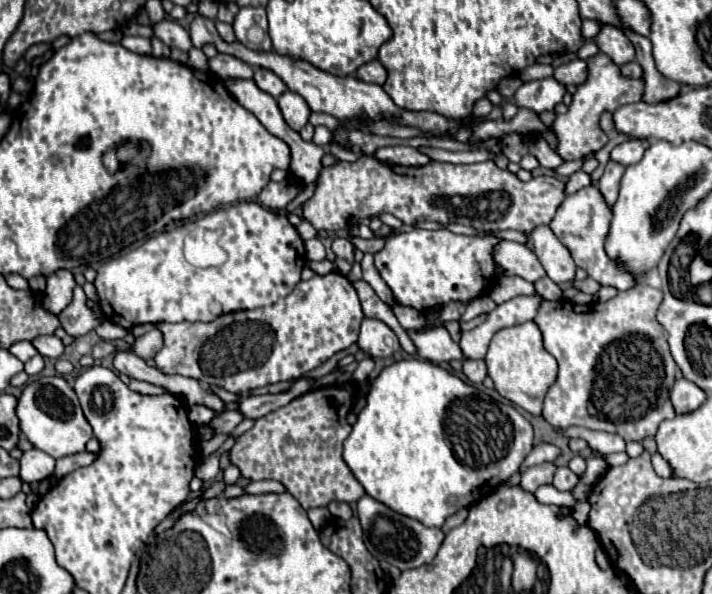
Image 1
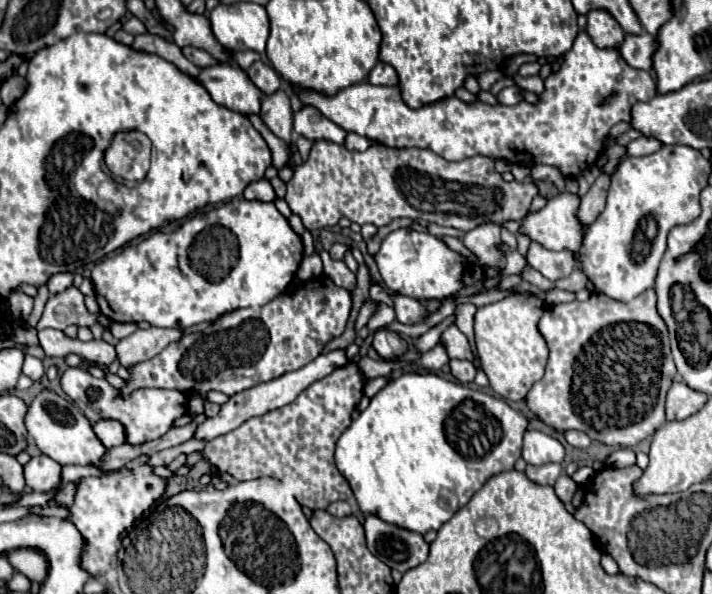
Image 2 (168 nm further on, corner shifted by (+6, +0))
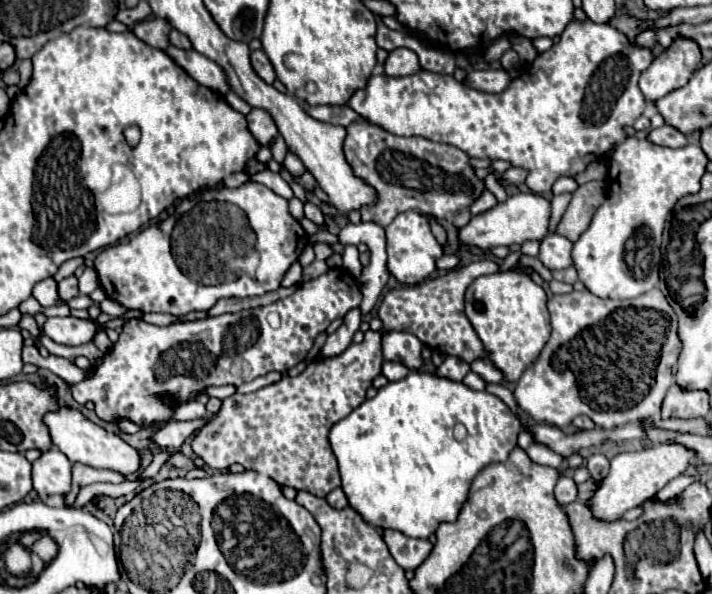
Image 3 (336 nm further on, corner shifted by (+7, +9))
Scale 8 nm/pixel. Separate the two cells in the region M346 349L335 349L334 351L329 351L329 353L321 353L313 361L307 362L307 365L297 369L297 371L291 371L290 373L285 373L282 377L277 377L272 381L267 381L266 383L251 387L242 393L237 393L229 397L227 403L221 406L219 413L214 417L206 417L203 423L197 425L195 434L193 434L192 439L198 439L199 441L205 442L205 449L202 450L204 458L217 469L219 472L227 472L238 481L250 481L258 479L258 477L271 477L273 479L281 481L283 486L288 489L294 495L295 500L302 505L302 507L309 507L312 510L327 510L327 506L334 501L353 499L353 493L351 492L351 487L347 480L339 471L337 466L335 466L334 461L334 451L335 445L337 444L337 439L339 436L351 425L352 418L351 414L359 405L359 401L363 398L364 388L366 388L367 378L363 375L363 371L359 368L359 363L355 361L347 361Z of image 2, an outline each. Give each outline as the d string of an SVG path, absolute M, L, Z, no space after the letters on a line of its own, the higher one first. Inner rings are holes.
M335 349L329 351L329 353L321 353L313 361L307 362L307 365L297 369L297 371L291 371L285 373L282 377L277 377L272 381L251 387L242 393L237 393L229 397L227 403L221 406L219 413L214 417L206 417L203 423L197 425L195 434L192 439L198 439L199 441L211 441L215 437L225 435L237 429L239 425L245 423L247 419L251 417L262 416L264 413L273 411L278 407L284 407L284 405L291 404L295 401L296 397L300 395L305 389L308 389L312 383L315 383L333 373L335 369L343 367L347 361L346 349Z
M349 361L327 377L312 383L291 404L273 409L262 416L251 417L237 429L206 441L205 449L202 450L204 458L219 472L230 473L236 482L250 481L258 477L279 480L294 495L299 505L312 510L327 510L327 506L334 501L351 501L351 487L335 466L334 451L337 439L351 425L351 414L363 398L367 380L359 368L359 363Z

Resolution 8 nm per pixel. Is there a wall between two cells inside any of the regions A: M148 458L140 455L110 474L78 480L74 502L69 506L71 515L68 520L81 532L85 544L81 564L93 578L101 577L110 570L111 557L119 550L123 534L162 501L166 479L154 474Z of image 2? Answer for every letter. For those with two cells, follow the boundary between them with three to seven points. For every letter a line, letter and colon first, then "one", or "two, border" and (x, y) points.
A: one

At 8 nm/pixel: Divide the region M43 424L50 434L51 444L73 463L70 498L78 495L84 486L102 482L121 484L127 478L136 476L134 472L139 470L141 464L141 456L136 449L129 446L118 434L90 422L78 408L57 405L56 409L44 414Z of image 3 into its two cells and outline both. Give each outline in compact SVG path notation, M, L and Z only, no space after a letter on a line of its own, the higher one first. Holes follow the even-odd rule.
M57 405L56 409L44 414L43 424L50 434L51 444L65 454L70 463L79 462L93 468L115 470L128 478L136 476L134 472L139 470L141 464L141 456L136 449L129 446L118 434L90 422L78 408Z
M75 462L71 470L71 493L70 498L75 497L84 486L95 483L121 484L127 480L127 476L115 470L93 468L87 464Z

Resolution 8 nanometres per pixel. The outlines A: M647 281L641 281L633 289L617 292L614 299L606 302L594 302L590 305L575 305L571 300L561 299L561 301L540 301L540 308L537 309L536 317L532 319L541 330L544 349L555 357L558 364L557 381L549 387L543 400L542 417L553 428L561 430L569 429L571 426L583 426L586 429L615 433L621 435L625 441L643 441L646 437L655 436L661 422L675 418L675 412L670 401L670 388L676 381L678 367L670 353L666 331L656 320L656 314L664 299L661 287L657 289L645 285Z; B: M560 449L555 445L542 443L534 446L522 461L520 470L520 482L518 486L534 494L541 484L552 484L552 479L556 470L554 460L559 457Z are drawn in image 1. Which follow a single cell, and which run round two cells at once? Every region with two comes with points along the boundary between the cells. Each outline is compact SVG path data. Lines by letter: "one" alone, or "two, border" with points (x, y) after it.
A: one
B: two, border (553, 462), (546, 461), (534, 464), (521, 474)

